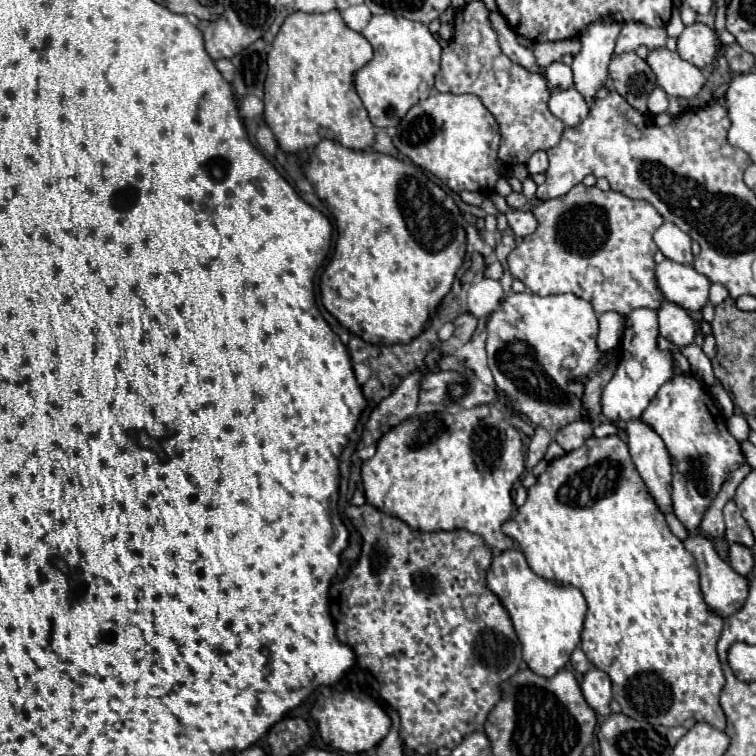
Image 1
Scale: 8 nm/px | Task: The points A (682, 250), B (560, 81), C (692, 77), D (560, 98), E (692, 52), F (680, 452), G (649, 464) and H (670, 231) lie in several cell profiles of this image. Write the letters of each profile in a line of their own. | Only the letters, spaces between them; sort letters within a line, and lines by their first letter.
A H
B
C
D
E
F
G

